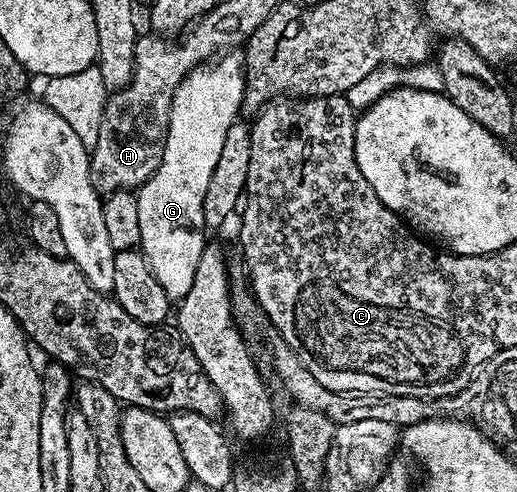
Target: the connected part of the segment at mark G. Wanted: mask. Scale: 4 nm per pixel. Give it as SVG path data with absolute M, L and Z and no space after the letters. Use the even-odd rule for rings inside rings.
M227 52L218 60L192 70L175 89L163 159L155 175L137 190L139 199L137 212L141 215L141 240L138 249L146 256L149 268L153 268L153 276L157 276L157 284L165 288L167 297L172 300L182 300L193 288L193 278L197 276L201 254L209 244L209 238L203 235L203 230L208 229L203 211L205 194L209 192L209 180L213 180L213 168L217 168L217 160L221 160L221 148L225 144L225 136L240 117L239 110L244 109L245 62L240 55L239 58L237 55L238 53L235 52Z

